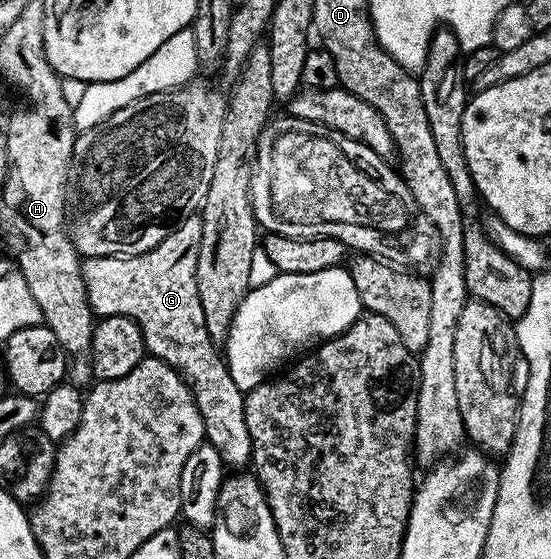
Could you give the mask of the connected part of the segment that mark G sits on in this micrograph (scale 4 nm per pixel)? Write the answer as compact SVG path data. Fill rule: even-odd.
M199 216L191 217L182 224L156 249L139 253L133 257L90 257L83 262L86 295L97 318L129 317L138 323L144 336L144 348L151 356L165 361L171 369L183 377L184 382L192 390L198 411L202 415L204 435L207 444L222 455L225 466L244 467L252 460L252 444L250 443L250 427L246 427L246 411L244 395L238 383L230 379L225 358L221 350L213 345L206 331L206 319L202 319L202 303L198 299L198 283L196 268L198 267L198 247L202 243L202 223Z

